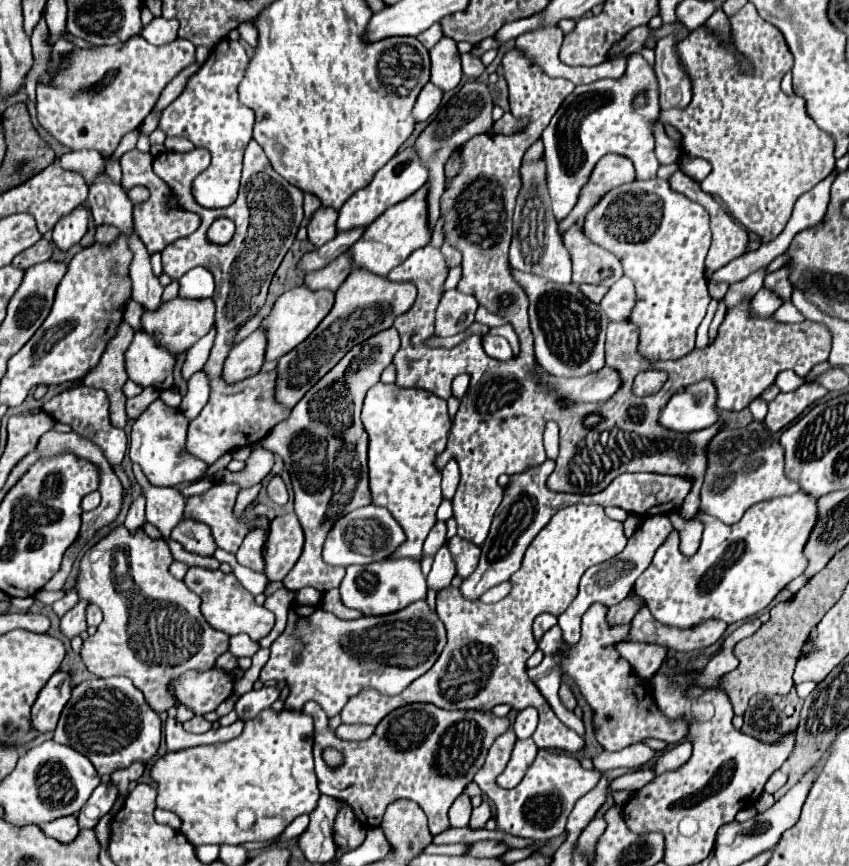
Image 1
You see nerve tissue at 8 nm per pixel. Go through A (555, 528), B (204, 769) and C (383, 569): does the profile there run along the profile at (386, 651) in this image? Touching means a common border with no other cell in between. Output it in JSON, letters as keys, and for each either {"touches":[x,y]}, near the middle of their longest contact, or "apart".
{"A":{"touches":[411,681]},"B":{"touches":[292,710]},"C":{"touches":[393,611]}}

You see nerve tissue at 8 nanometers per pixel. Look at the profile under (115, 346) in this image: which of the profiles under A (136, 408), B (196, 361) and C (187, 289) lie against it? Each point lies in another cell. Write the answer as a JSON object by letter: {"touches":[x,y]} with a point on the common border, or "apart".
{"A":{"touches":[126,410]},"B":"apart","C":"apart"}

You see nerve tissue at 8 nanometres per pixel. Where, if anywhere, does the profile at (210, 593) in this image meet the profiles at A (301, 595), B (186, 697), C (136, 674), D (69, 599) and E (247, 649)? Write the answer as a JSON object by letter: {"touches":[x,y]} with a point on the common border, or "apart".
{"A":"apart","B":"apart","C":{"touches":[200,610]},"D":"apart","E":{"touches":[245,633]}}

